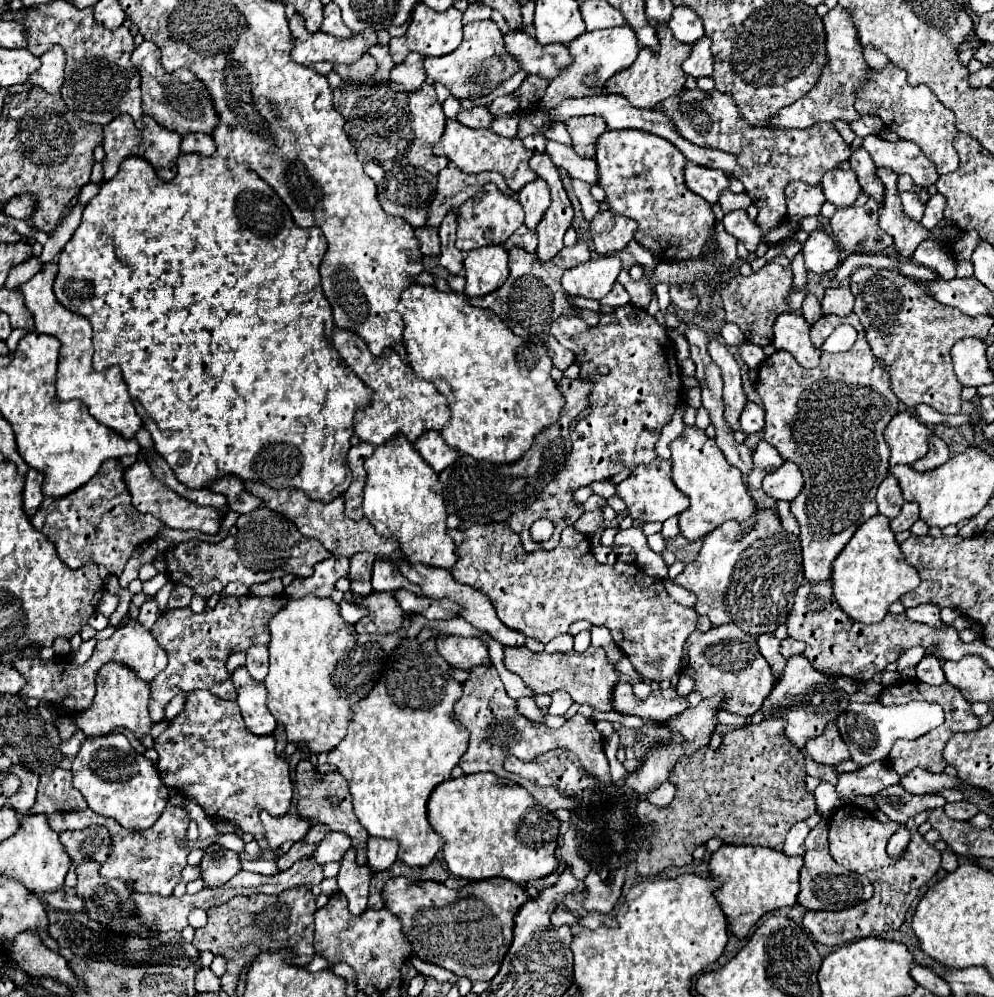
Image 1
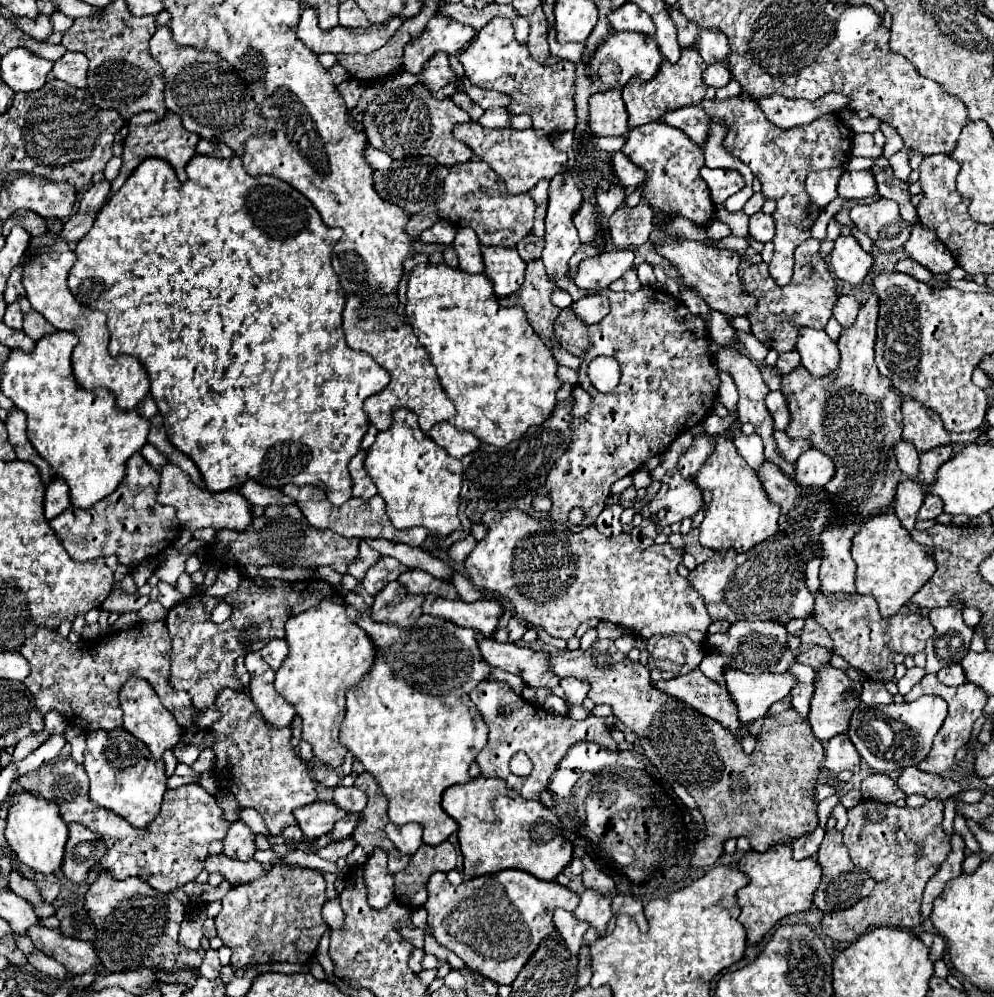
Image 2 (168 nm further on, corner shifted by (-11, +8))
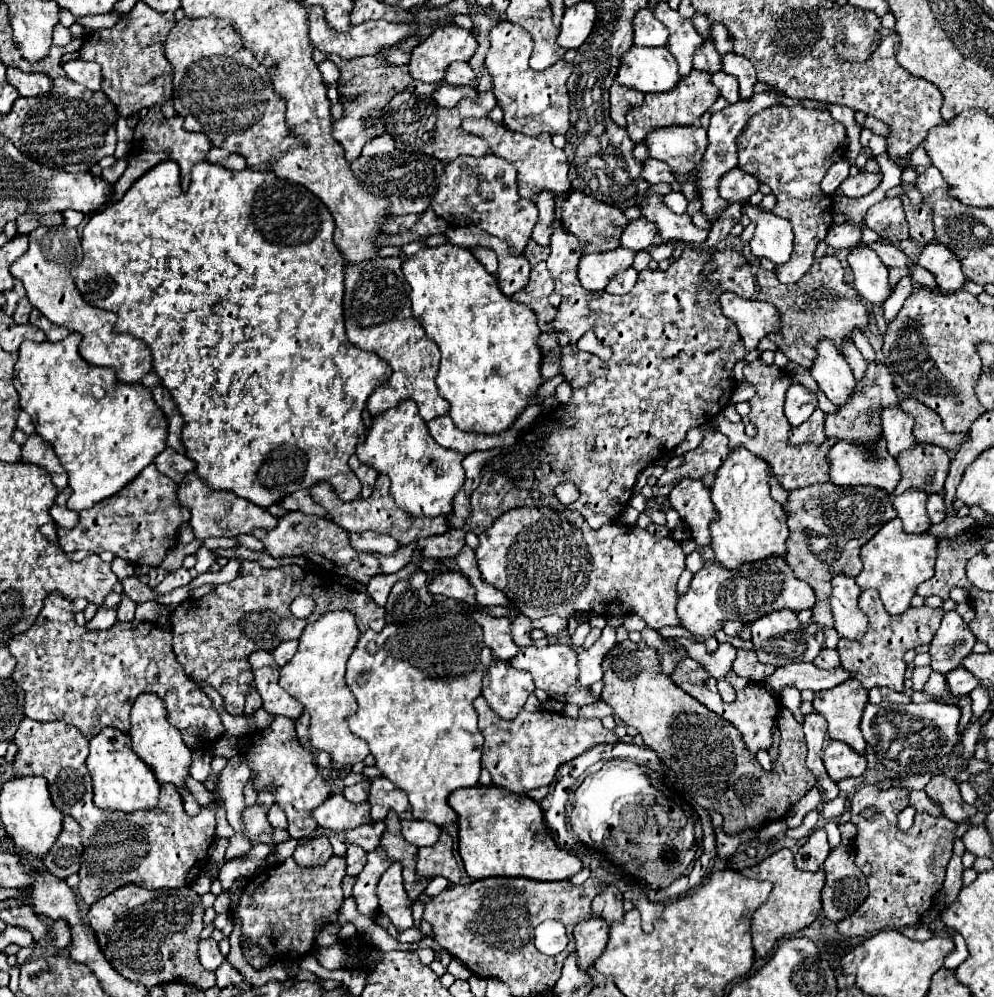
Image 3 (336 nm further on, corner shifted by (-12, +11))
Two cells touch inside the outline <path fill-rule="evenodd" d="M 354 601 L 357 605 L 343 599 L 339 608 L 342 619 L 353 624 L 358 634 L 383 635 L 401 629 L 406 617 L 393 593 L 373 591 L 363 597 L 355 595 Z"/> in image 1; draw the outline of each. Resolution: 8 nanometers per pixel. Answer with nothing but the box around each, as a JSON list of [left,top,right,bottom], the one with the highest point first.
[[354,591,406,635],[339,600,367,624]]

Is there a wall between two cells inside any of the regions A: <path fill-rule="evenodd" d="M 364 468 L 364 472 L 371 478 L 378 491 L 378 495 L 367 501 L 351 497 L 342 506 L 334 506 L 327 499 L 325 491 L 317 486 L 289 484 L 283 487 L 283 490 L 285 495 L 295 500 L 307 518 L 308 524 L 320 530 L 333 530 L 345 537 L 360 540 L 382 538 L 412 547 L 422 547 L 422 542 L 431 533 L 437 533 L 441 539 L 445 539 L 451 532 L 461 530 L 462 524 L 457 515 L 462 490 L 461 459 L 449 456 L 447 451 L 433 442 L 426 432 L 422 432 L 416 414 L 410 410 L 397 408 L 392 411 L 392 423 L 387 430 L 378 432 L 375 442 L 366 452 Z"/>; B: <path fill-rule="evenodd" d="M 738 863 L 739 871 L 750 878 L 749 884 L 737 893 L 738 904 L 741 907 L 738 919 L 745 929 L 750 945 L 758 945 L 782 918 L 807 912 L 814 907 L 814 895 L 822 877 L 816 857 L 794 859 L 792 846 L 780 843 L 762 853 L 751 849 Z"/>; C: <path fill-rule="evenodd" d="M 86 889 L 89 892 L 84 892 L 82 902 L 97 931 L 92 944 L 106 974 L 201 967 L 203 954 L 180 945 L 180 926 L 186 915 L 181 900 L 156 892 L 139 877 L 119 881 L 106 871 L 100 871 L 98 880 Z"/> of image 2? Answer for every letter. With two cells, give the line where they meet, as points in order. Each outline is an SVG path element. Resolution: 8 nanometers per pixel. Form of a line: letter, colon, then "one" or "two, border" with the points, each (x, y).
A: two, border (378, 495), (384, 501), (385, 513), (388, 519), (398, 529), (421, 526), (431, 532)
B: one
C: one

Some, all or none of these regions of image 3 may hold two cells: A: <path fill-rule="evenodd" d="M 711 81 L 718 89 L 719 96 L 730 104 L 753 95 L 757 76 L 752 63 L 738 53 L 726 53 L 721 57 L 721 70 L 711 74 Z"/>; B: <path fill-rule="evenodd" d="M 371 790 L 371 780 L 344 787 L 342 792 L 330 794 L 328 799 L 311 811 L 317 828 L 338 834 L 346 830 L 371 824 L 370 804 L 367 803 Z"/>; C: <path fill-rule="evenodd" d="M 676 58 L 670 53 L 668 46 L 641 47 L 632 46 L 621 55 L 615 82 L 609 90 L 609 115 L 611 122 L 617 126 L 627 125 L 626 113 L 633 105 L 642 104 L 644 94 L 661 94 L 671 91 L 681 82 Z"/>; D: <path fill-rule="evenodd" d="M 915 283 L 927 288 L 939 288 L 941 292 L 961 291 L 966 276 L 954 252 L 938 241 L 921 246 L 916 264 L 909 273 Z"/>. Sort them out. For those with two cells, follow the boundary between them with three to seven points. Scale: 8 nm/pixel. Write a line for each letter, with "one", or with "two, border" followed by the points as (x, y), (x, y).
A: two, border (720, 70), (731, 74), (737, 81), (740, 98)
B: two, border (341, 792), (347, 800), (355, 803), (366, 802)
C: two, border (615, 82), (617, 81), (622, 85), (639, 90), (643, 94)
D: two, border (916, 264), (919, 264), (930, 273), (934, 278), (936, 286)

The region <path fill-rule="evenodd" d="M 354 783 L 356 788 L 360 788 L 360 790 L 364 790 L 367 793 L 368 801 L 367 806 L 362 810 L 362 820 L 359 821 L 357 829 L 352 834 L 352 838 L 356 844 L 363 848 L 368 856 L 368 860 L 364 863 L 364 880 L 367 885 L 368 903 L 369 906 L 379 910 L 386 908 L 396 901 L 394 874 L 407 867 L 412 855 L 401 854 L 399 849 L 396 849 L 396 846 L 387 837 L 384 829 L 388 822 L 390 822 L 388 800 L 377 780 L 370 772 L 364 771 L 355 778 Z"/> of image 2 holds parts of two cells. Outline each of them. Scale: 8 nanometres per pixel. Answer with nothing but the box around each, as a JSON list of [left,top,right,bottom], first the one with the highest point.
[[352,771,412,874],[364,849,396,910]]

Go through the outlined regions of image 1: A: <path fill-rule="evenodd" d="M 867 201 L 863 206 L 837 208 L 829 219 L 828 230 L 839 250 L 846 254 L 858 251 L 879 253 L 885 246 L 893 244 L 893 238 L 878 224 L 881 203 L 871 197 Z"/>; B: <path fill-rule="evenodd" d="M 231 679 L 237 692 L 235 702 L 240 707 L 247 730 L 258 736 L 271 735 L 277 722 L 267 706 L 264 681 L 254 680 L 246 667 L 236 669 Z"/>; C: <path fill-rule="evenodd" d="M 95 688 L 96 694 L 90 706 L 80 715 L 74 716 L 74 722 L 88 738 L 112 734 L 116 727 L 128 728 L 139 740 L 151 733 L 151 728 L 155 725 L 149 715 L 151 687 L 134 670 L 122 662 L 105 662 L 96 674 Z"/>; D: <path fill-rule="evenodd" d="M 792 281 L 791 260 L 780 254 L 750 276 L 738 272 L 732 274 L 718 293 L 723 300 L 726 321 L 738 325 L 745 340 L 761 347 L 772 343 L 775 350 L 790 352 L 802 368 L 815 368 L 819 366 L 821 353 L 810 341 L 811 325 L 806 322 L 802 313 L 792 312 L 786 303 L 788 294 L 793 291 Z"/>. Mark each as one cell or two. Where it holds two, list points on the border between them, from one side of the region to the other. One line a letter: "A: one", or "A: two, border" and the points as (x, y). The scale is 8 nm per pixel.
A: one
B: one
C: one
D: two, border (789, 310), (780, 313), (775, 318), (772, 324), (771, 342)

